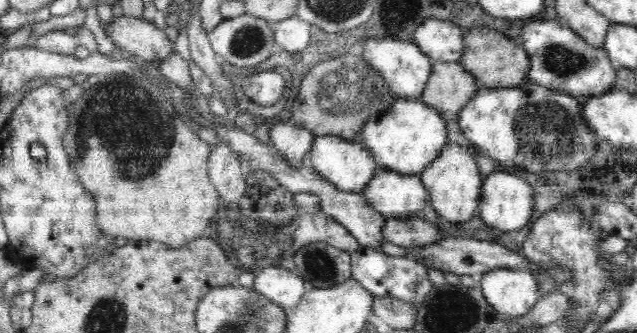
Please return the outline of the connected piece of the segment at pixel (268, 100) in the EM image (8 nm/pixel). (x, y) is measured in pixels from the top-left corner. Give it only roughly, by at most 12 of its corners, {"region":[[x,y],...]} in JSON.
{"region":[[254,72],[243,94],[252,105],[278,103],[286,87],[282,72]]}

